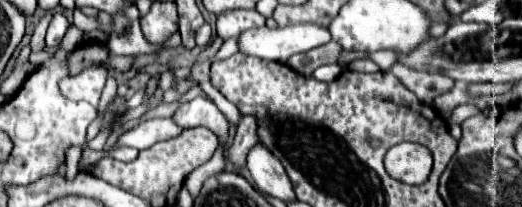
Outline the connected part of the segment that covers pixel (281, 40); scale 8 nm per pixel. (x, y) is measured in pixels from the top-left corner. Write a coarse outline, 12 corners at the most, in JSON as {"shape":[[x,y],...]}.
{"shape":[[296,24],[242,32],[240,54],[286,62],[330,42],[328,28]]}

